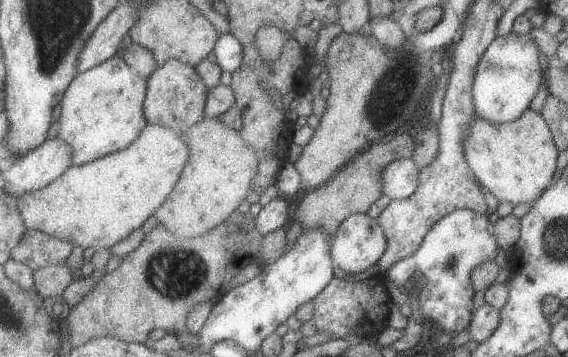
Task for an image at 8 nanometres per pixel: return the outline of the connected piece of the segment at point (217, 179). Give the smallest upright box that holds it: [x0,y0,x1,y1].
[156,116,261,238]

